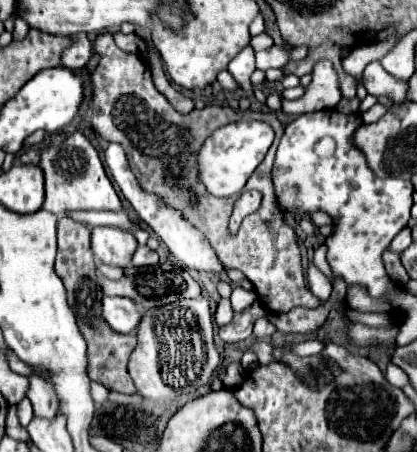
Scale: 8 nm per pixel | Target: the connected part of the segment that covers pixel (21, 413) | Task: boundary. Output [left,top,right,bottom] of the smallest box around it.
[16,399,34,427]

